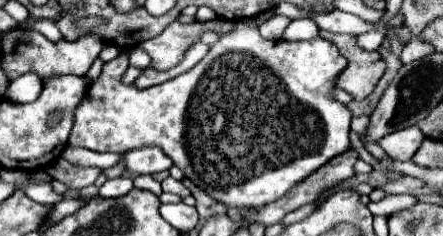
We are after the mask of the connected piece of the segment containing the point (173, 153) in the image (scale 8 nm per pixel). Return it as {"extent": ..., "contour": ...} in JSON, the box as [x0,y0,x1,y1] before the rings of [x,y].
{"extent":[71,20,351,208],"contour":[[[237,20],[231,32],[219,34],[219,40],[209,46],[207,56],[189,72],[145,90],[133,84],[121,84],[121,76],[129,67],[128,54],[121,52],[103,66],[99,80],[77,106],[71,146],[93,152],[127,152],[115,148],[135,150],[159,146],[195,186],[227,208],[265,206],[279,200],[293,186],[351,146],[351,112],[331,96],[333,80],[345,66],[347,60],[339,54],[337,46],[321,36],[305,42],[271,42],[261,38],[257,26],[247,20]]]}

